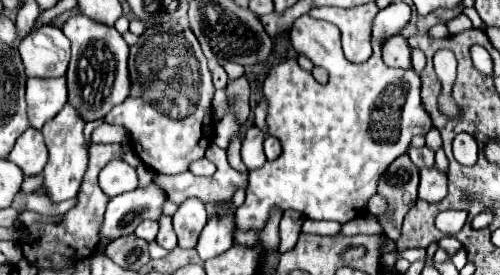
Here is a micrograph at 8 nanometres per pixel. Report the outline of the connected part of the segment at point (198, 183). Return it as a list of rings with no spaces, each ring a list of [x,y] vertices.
[[[210,144],[205,157],[209,157],[216,164],[216,174],[210,178],[194,176],[192,172],[184,172],[176,176],[164,176],[164,174],[154,176],[160,188],[164,188],[164,192],[168,194],[168,200],[172,200],[174,204],[182,204],[188,198],[198,198],[204,204],[208,202],[212,204],[220,200],[232,200],[238,188],[246,190],[248,174],[242,174],[232,166],[228,166],[225,150],[216,144]]]

